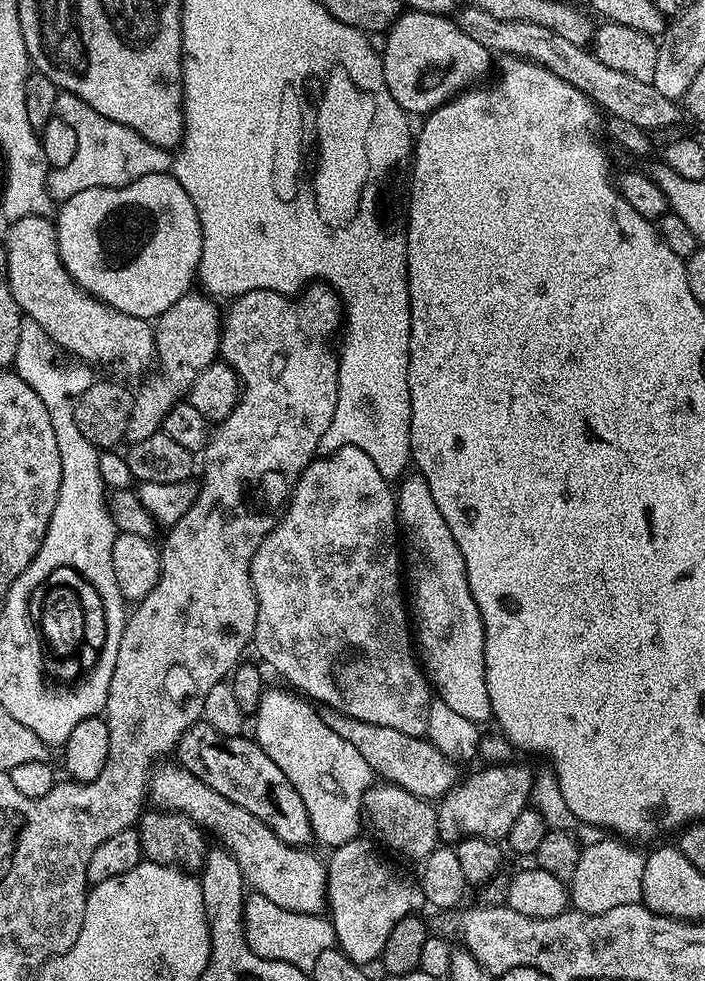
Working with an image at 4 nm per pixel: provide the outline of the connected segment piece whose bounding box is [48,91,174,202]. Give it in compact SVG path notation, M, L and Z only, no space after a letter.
M69 92L57 93L55 115L65 120L76 133L76 153L67 166L52 168L48 173L48 193L53 201L69 200L82 190L94 188L125 188L130 182L147 174L171 169L173 155L165 148L150 143L137 131L99 114L92 106Z

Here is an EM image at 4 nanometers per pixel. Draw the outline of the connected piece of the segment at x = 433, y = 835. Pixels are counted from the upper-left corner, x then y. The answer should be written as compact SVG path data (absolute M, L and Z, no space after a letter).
M373 783L364 796L362 816L366 821L367 831L369 828L373 832L371 835L385 849L393 848L400 856L409 856L416 862L423 862L438 846L440 835L438 834L436 808L429 801L402 790L396 784Z

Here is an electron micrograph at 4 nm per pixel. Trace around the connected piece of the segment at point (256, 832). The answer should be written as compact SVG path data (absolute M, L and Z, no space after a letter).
M160 762L153 767L148 781L150 800L157 809L181 812L199 824L205 833L217 836L219 843L232 853L244 875L244 883L252 892L262 894L282 906L282 910L294 910L300 914L319 916L328 902L328 870L323 859L319 860L307 847L292 848L283 844L250 810L242 810L234 802L222 798L210 786L206 786L194 774L190 774L179 763Z

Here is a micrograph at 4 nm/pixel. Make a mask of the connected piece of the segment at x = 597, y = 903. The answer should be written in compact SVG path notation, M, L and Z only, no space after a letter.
M605 838L597 845L581 849L578 864L574 868L574 874L568 881L569 903L578 912L586 914L602 914L608 910L614 910L617 906L626 906L641 901L642 871L645 870L645 855L638 852L633 845L618 838Z

